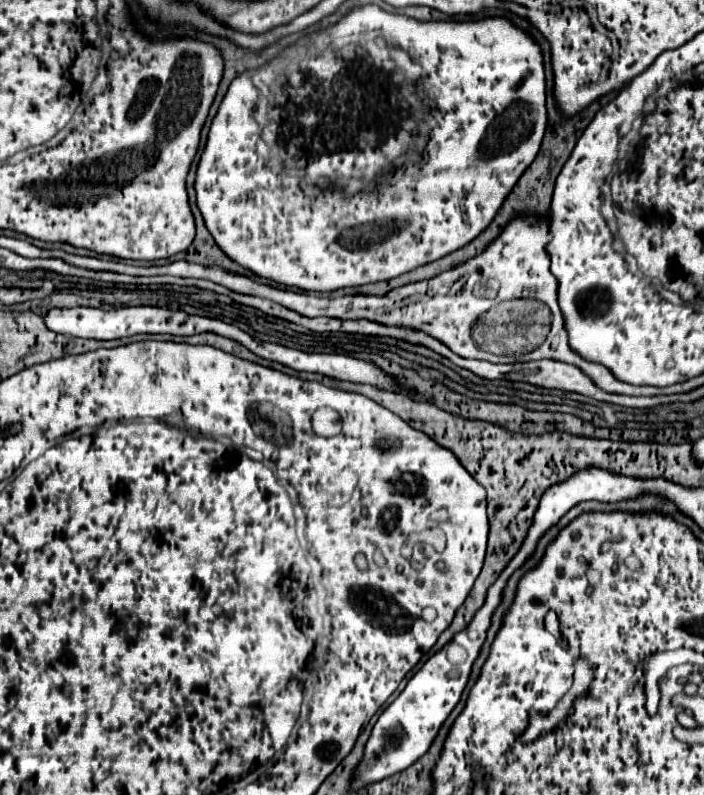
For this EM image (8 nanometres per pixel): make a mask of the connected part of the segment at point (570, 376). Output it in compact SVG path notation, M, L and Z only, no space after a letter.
M454 355L450 359L454 365L472 371L474 375L482 377L482 379L500 379L506 377L508 381L524 381L542 389L560 389L560 391L572 391L572 393L580 393L586 397L592 397L596 401L604 401L604 403L614 403L614 405L622 405L622 407L634 407L634 409L646 409L646 407L654 407L656 405L656 397L626 397L626 395L604 395L604 391L600 391L598 387L592 387L592 381L584 379L584 373L568 363L556 363L552 359L542 359L542 361L528 361L528 363L514 363L514 365L494 365L488 361L478 361L478 359L460 359L458 355Z

